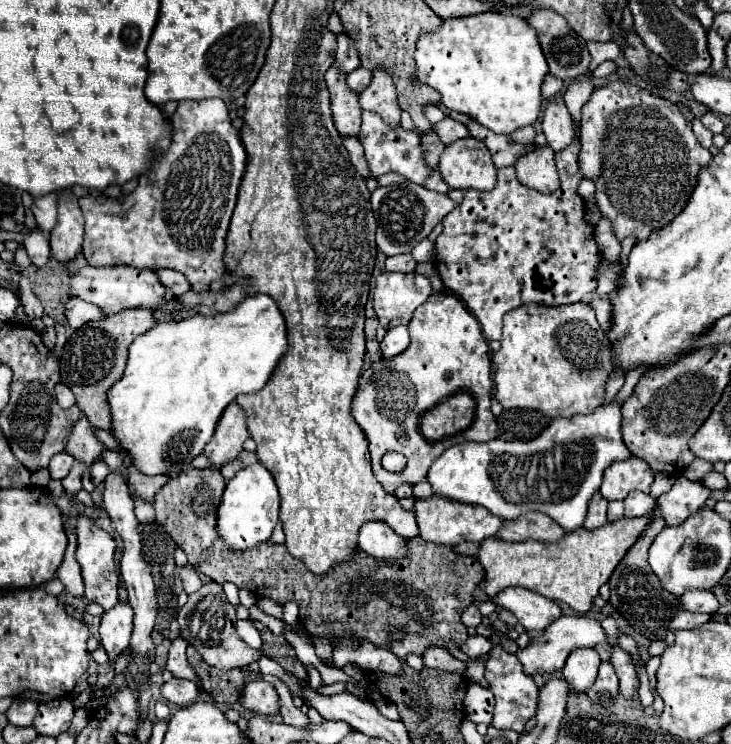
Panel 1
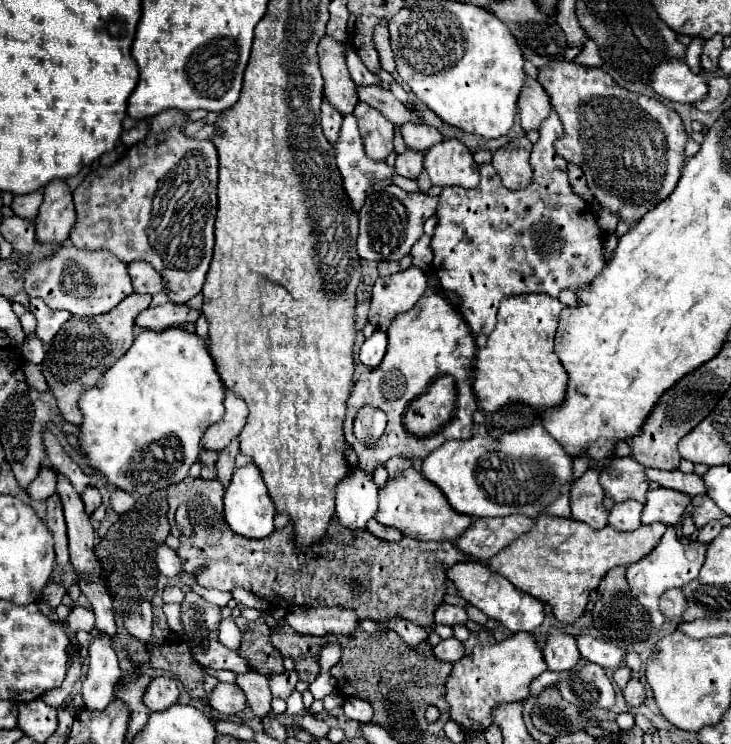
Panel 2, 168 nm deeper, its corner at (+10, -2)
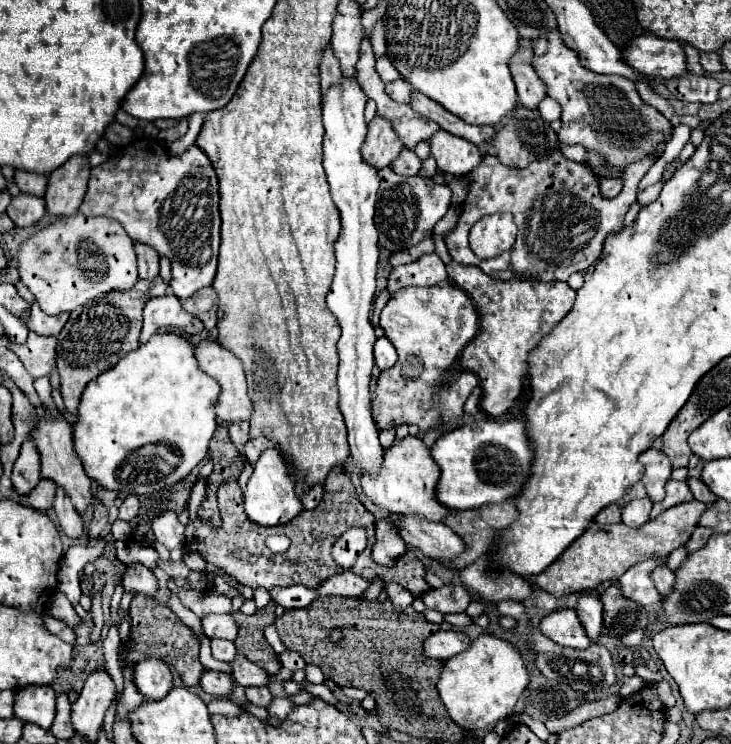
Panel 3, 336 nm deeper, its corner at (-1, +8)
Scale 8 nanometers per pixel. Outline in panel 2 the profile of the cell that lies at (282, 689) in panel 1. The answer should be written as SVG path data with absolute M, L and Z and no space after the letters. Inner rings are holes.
M244 672L236 676L236 686L244 692L246 696L246 704L250 706L250 710L258 716L266 716L270 714L270 700L272 700L272 692L268 686L268 678L260 676L258 672Z

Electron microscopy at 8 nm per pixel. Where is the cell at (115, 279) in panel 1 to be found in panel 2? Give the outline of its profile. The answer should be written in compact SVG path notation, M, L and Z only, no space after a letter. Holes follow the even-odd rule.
M66 240L52 256L32 262L24 272L24 290L30 298L40 298L52 310L66 310L72 316L94 316L110 312L126 296L132 294L132 282L128 276L128 266L118 260L108 250L78 250L70 240Z

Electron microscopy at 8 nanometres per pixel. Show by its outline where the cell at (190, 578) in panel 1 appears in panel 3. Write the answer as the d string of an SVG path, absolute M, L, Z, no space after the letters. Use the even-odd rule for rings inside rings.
M163 512L159 518L153 520L153 532L157 542L161 542L167 550L183 548L185 544L185 534L183 526L177 520L177 514L173 512Z

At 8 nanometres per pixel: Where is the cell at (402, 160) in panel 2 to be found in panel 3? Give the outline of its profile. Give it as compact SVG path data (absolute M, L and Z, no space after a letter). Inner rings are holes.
M403 148L401 154L391 162L391 168L403 176L417 176L421 170L421 158L413 150Z

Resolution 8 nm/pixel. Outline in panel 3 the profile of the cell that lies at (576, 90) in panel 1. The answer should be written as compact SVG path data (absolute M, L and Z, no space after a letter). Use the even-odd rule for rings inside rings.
M559 146L549 158L531 162L527 170L513 170L503 166L495 156L485 156L479 168L465 174L469 180L469 190L455 230L445 236L447 250L455 262L475 264L483 268L491 278L499 280L497 266L481 262L471 252L467 236L473 224L483 216L495 212L511 212L519 234L515 246L505 254L505 258L509 256L509 276L541 282L567 280L573 272L583 272L593 262L597 262L603 254L607 236L623 228L623 216L631 202L637 200L637 184L653 162L655 158L645 158L629 164L621 194L615 198L601 198L599 178L591 172L591 168L567 160Z

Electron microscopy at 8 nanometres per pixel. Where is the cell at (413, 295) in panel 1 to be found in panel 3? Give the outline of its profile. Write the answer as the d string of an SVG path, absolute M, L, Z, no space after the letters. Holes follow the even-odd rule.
M425 254L411 264L393 268L387 278L387 290L389 294L395 294L397 290L409 286L435 286L445 278L447 270L441 258L437 254Z

